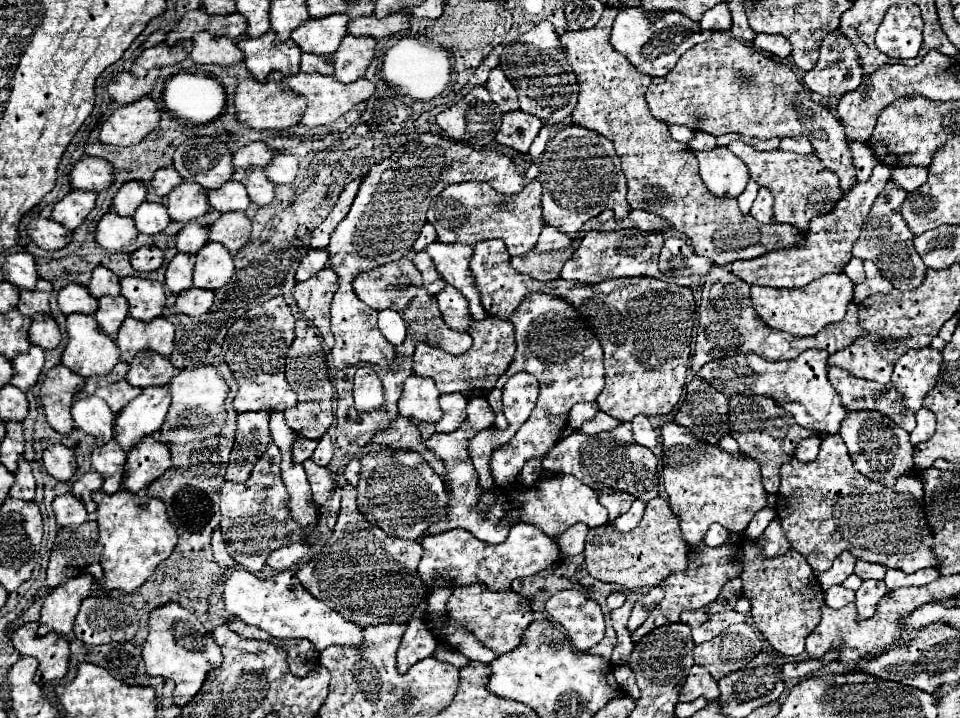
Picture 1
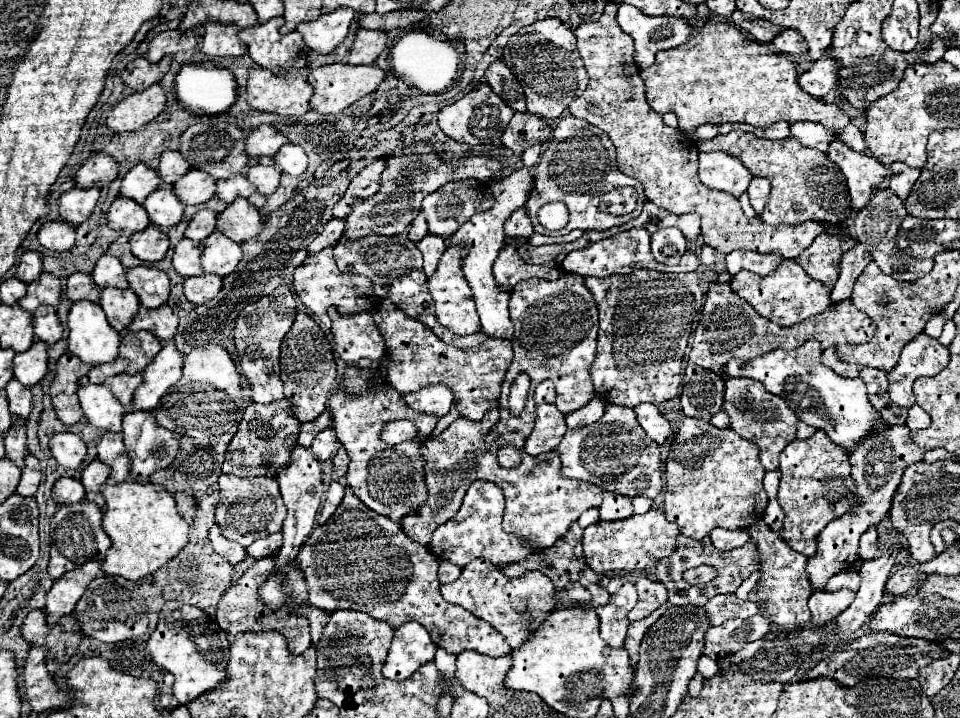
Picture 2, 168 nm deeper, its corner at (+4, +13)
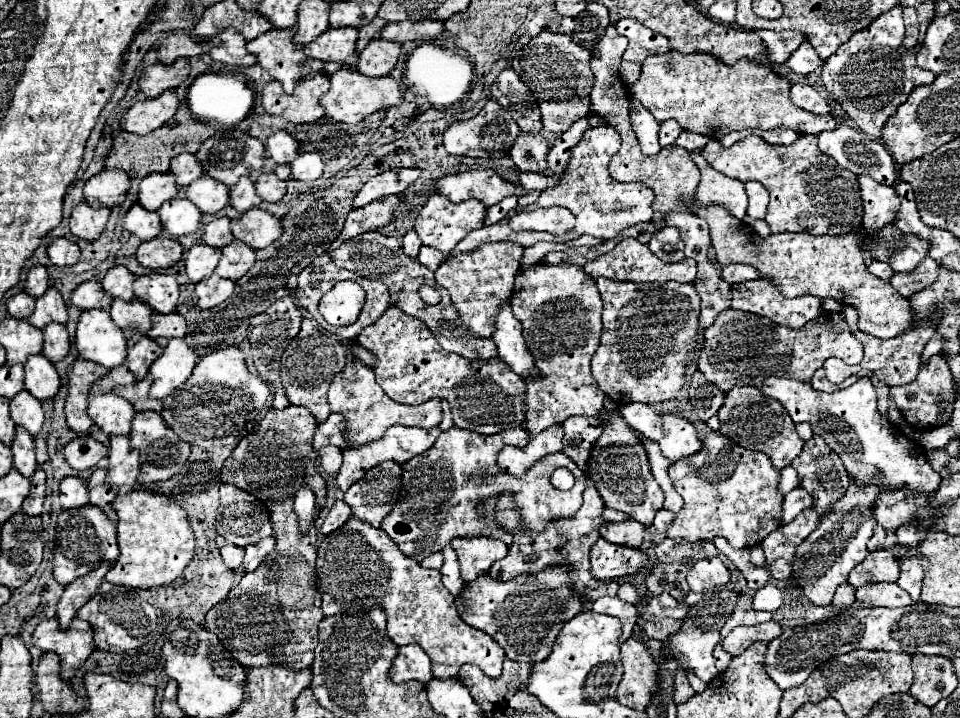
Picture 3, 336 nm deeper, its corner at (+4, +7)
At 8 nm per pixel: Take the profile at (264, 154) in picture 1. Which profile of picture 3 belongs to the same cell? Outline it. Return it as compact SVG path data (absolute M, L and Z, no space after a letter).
M276 131L266 139L266 151L274 163L290 163L298 153L298 141L286 131Z

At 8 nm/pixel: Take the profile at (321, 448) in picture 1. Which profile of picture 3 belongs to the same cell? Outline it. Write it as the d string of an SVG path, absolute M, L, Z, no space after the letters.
M326 445L318 451L318 459L320 459L320 465L322 469L328 473L328 475L336 475L336 471L340 469L342 465L342 449L336 447L336 445Z

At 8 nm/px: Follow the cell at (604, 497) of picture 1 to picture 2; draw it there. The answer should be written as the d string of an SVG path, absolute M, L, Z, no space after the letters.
M604 493L604 501L600 505L600 521L618 521L634 515L632 501L620 497L618 493Z

